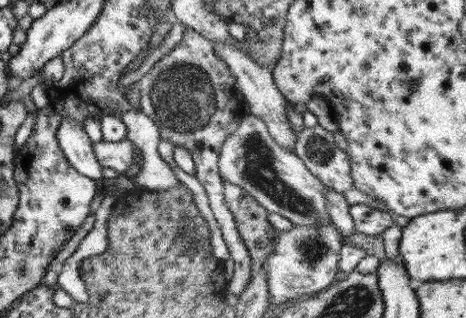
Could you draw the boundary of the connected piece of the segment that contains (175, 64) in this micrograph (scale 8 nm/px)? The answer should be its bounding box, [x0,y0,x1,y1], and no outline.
[136,26,250,298]

